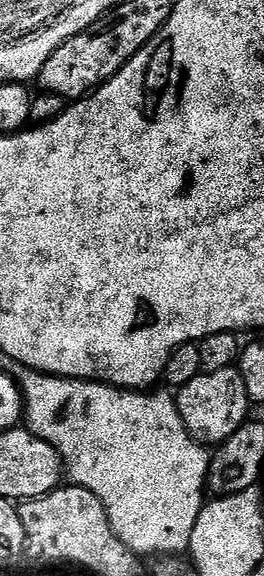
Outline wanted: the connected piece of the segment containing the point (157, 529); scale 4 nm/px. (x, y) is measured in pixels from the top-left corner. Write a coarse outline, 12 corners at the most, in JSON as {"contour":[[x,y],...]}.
{"contour":[[28,371],[26,427],[140,557],[191,547],[175,396]]}

